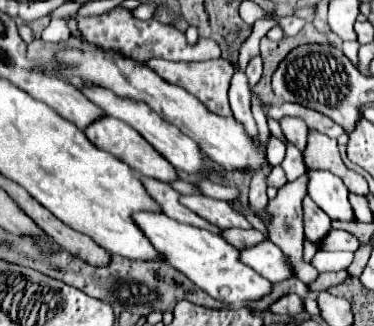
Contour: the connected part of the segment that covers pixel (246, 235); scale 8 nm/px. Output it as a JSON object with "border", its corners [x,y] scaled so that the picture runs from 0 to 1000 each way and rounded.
{"border":[[[612,699],[612,706],[596,706],[591,718],[612,748],[623,748],[634,767],[655,761],[655,755],[687,755],[687,742],[703,742],[709,736],[709,718],[671,699],[671,706],[644,706],[644,699]]]}

